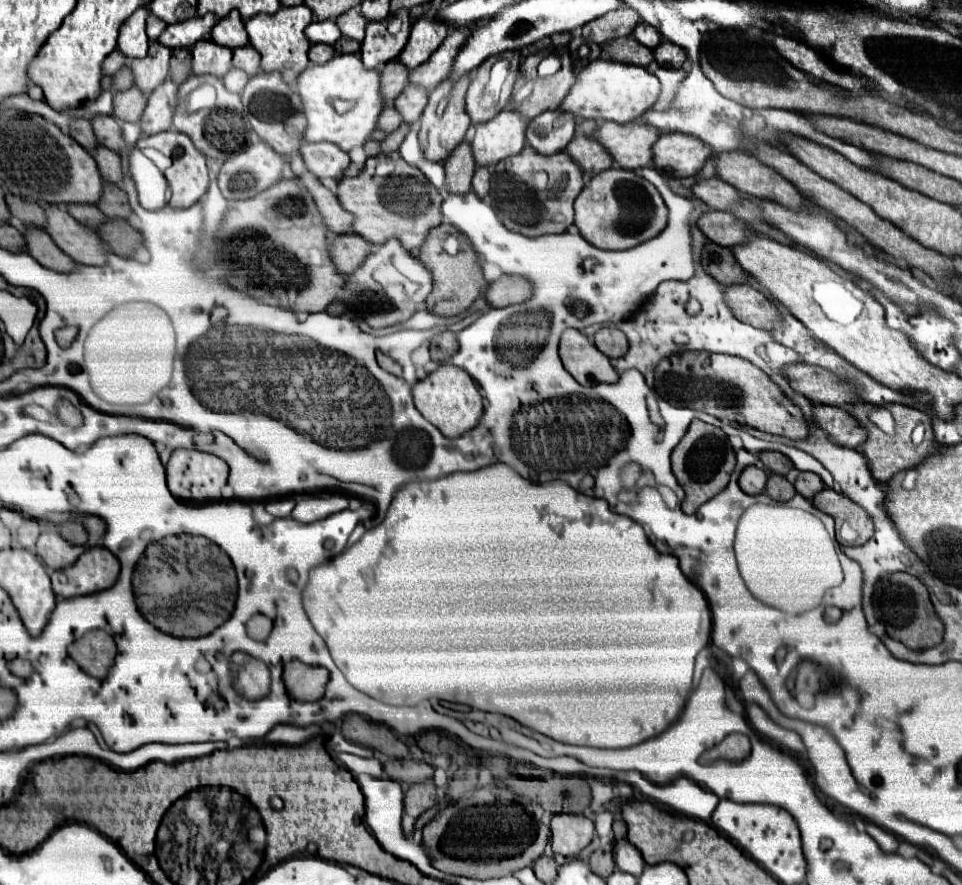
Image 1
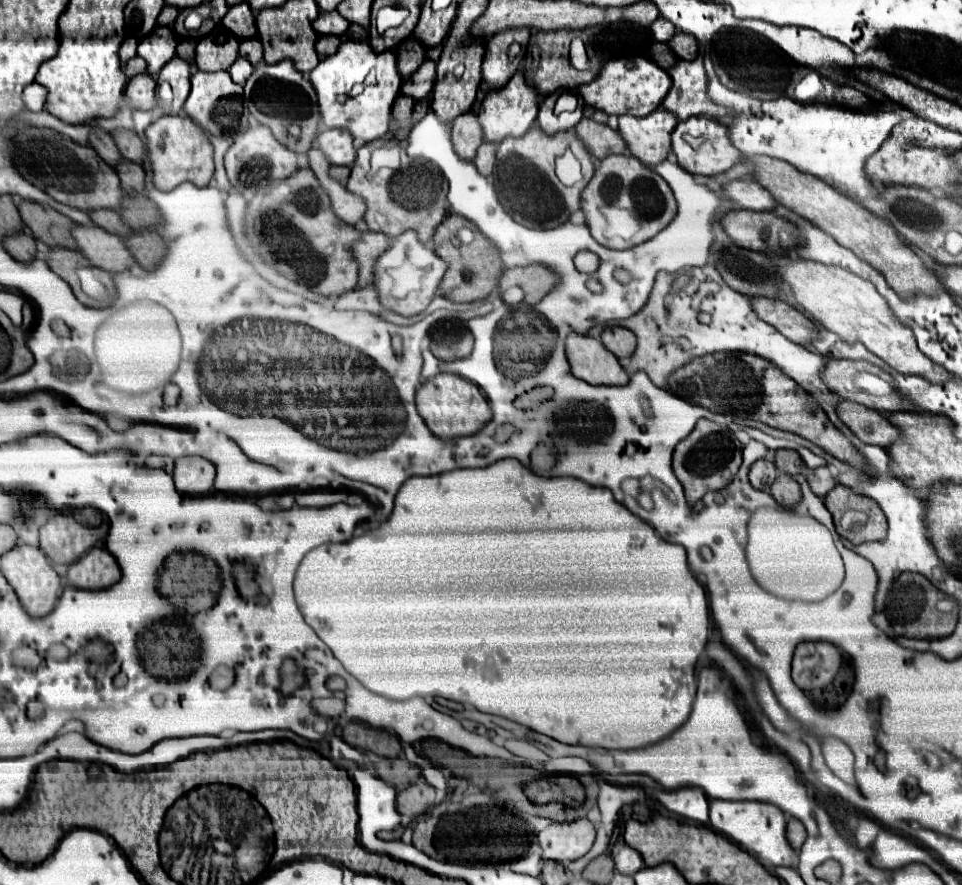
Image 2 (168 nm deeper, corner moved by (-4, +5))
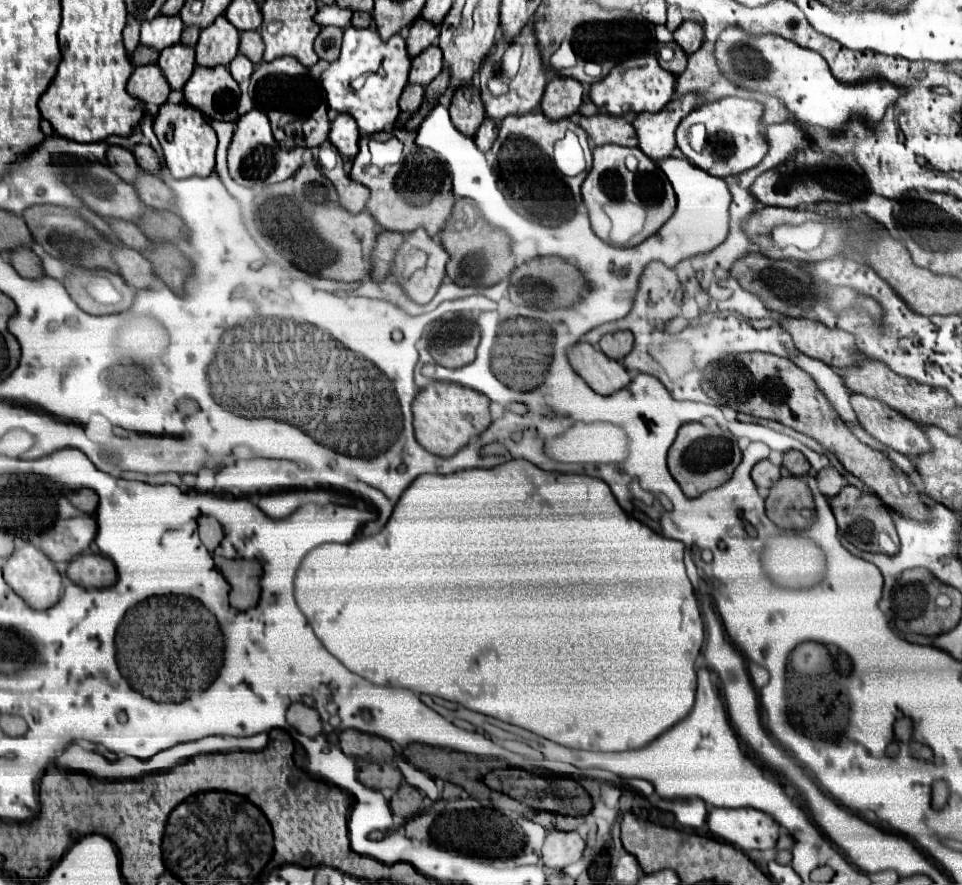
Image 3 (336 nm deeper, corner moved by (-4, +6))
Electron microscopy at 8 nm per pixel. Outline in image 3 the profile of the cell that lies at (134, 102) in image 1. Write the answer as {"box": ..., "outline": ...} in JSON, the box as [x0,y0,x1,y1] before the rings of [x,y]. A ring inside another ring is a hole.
{"box":[127,64,171,104],"outline":[[[147,64],[147,66],[137,66],[129,78],[127,92],[135,98],[139,98],[145,104],[165,104],[171,88],[157,64]]]}

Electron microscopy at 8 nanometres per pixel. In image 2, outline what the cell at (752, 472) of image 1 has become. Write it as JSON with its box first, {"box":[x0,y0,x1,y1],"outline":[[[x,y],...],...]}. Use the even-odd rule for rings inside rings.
{"box":[749,459,779,491],"outline":[[[759,459],[751,465],[751,471],[749,471],[749,481],[755,489],[761,489],[761,491],[767,491],[771,487],[771,483],[775,481],[775,477],[779,475],[777,467],[771,463],[771,461],[765,461],[765,459]]]}

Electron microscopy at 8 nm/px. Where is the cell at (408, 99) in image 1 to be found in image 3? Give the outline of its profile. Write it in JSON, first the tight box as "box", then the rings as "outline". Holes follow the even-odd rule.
{"box":[409,44,443,86],"outline":[[[433,44],[413,58],[409,82],[427,86],[441,72],[441,68],[443,68],[443,54],[441,54],[441,48]]]}

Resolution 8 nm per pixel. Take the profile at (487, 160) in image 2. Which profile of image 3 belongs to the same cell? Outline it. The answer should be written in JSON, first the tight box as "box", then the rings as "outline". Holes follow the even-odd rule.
{"box":[475,118,497,152],"outline":[[[485,118],[485,120],[481,122],[477,134],[475,134],[475,142],[477,142],[479,150],[489,152],[495,138],[497,138],[497,122],[493,122],[491,118]]]}

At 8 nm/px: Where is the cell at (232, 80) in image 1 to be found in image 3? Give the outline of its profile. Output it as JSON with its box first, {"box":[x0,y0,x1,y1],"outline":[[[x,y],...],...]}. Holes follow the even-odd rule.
{"box":[229,54,253,82],"outline":[[[237,54],[237,56],[233,58],[233,62],[229,64],[229,70],[231,70],[231,74],[233,74],[233,78],[235,78],[237,82],[243,82],[243,80],[249,80],[249,76],[253,74],[253,64],[251,64],[251,60],[245,58],[243,54]]]}

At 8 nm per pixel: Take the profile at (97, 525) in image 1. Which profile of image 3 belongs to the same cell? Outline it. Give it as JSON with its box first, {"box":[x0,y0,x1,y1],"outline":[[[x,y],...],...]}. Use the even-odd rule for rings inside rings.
{"box":[41,516,97,562],"outline":[[[77,516],[59,520],[41,542],[41,550],[53,562],[69,562],[73,556],[85,552],[95,538],[97,524],[91,516]]]}

